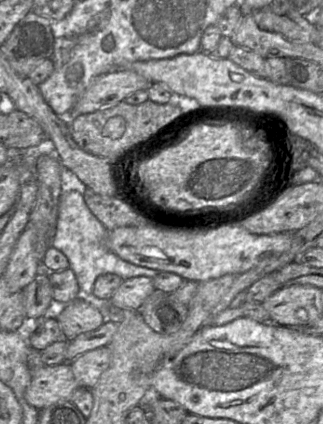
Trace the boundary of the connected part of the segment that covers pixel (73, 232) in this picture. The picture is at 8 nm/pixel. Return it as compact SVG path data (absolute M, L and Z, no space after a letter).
M78 191L62 193L59 202L56 232L51 246L62 252L69 261L69 268L74 272L79 288L80 297L87 297L96 304L106 319L116 319L111 314L110 300L101 300L92 296L93 287L97 278L103 274L116 274L127 280L134 277L154 278L159 271L134 265L117 256L107 247L108 230L93 215L84 201L83 194Z

